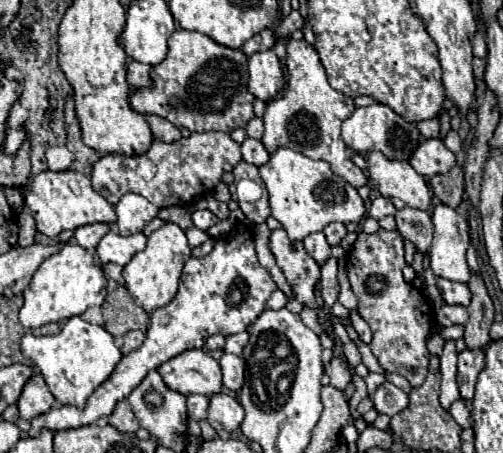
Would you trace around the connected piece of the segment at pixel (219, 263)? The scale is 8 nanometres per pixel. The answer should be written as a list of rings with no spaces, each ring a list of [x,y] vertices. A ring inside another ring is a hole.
[[[251,230],[229,232],[227,236],[217,240],[211,254],[201,258],[191,256],[185,262],[177,296],[167,306],[157,308],[151,314],[151,322],[145,332],[143,346],[123,356],[123,360],[117,364],[109,380],[103,382],[87,400],[87,406],[79,410],[73,406],[55,404],[49,412],[31,420],[29,436],[37,436],[41,428],[69,430],[69,428],[93,424],[101,416],[109,416],[115,410],[117,402],[127,398],[131,390],[137,388],[139,382],[147,376],[149,370],[159,368],[163,362],[185,350],[203,348],[205,340],[213,334],[231,336],[243,332],[265,310],[265,304],[275,290],[277,286],[271,274],[257,262],[253,232]]]

